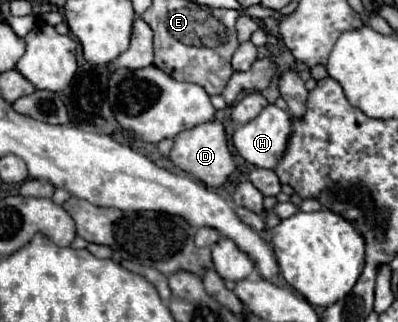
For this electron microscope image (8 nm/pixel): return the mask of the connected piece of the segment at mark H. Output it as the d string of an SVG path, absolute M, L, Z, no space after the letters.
M269 104L257 118L241 124L233 132L233 146L249 164L273 170L285 152L289 134L289 114L275 104Z

